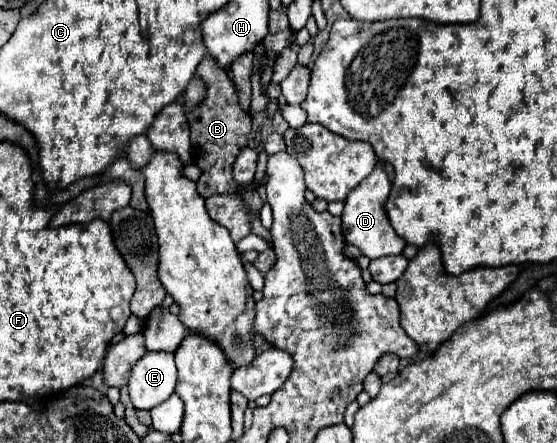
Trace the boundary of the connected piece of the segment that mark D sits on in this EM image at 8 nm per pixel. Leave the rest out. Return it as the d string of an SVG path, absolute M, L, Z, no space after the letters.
M377 161L373 173L367 179L363 179L361 185L357 185L345 199L345 211L341 215L345 241L359 247L363 255L369 259L379 259L385 255L399 255L405 247L405 241L395 233L395 229L391 227L387 219L385 203L389 199L389 191L391 191L391 183L385 173L385 163Z

